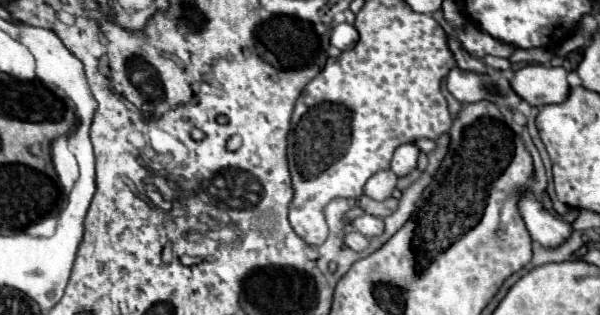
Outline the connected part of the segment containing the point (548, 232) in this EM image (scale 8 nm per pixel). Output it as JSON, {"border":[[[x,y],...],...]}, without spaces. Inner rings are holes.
{"border":[[[524,193],[522,201],[520,201],[520,211],[522,211],[524,223],[526,223],[532,239],[538,241],[546,249],[560,247],[562,243],[566,243],[570,239],[570,235],[574,231],[570,223],[554,217],[530,193]]]}

